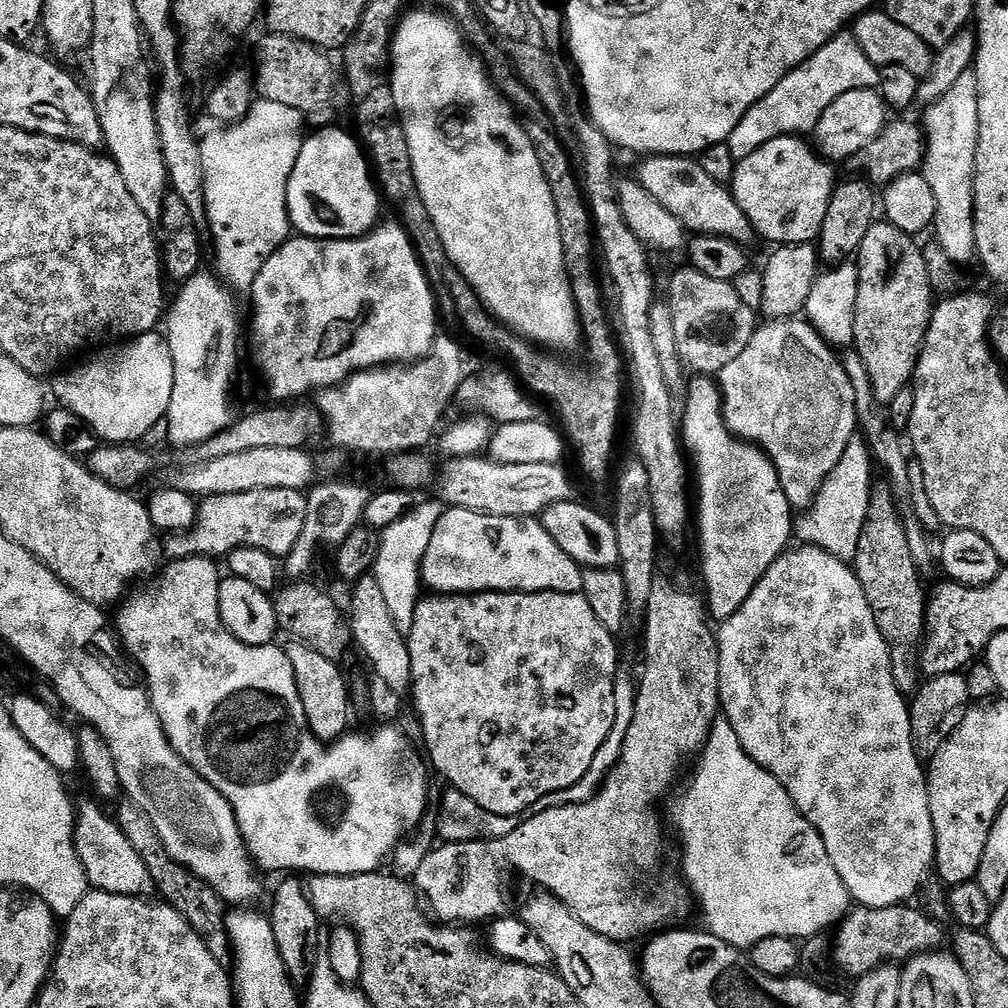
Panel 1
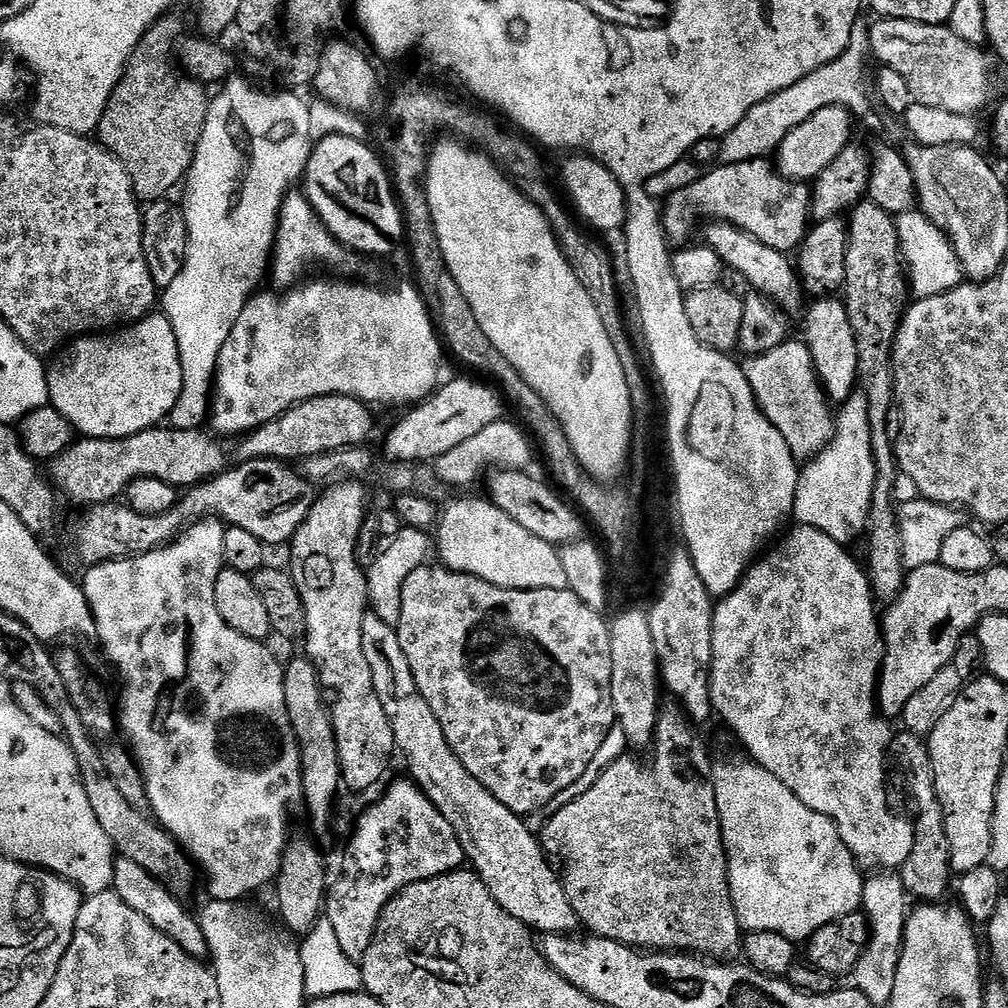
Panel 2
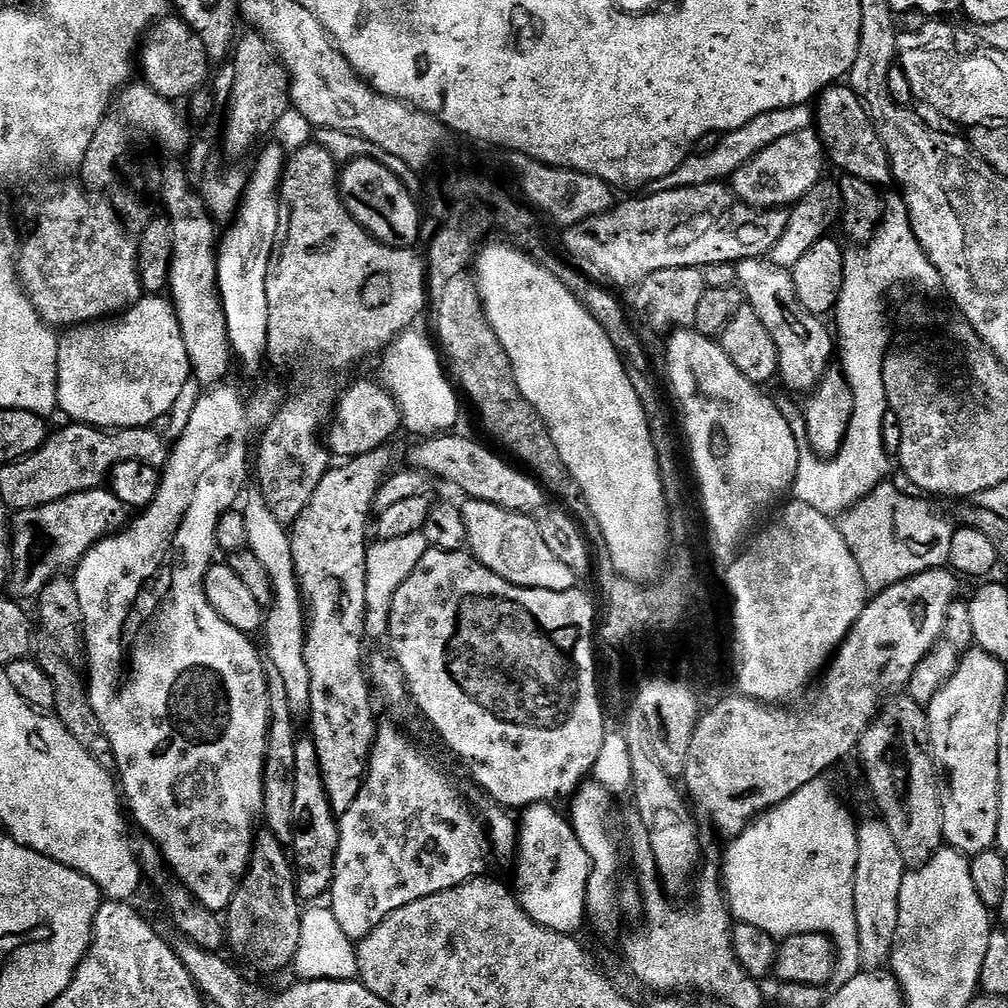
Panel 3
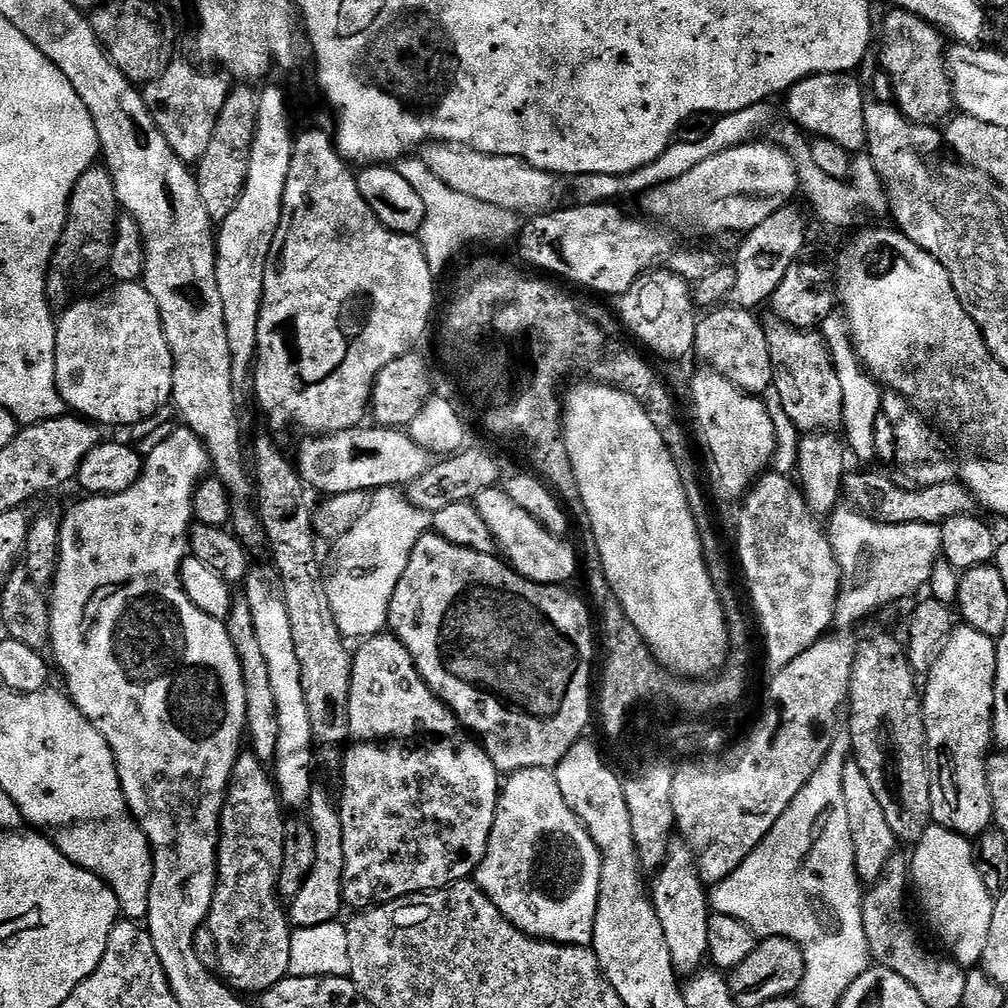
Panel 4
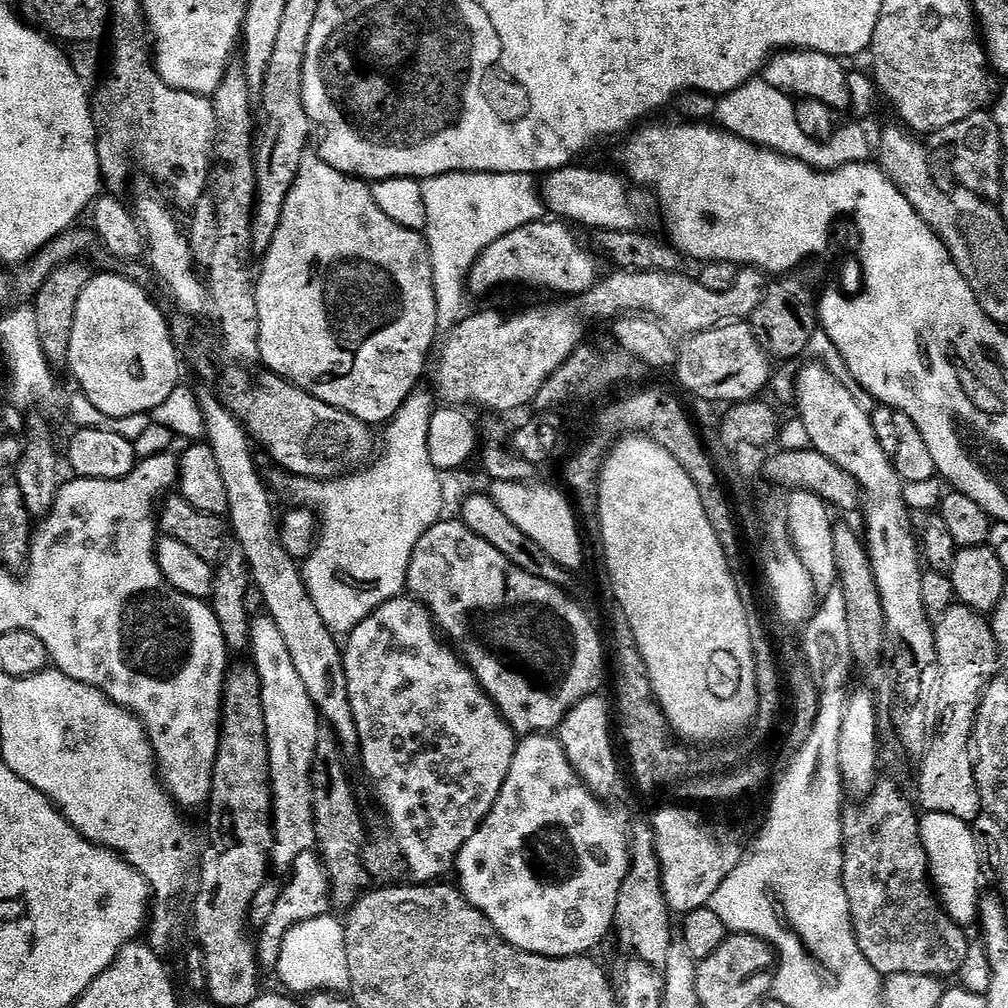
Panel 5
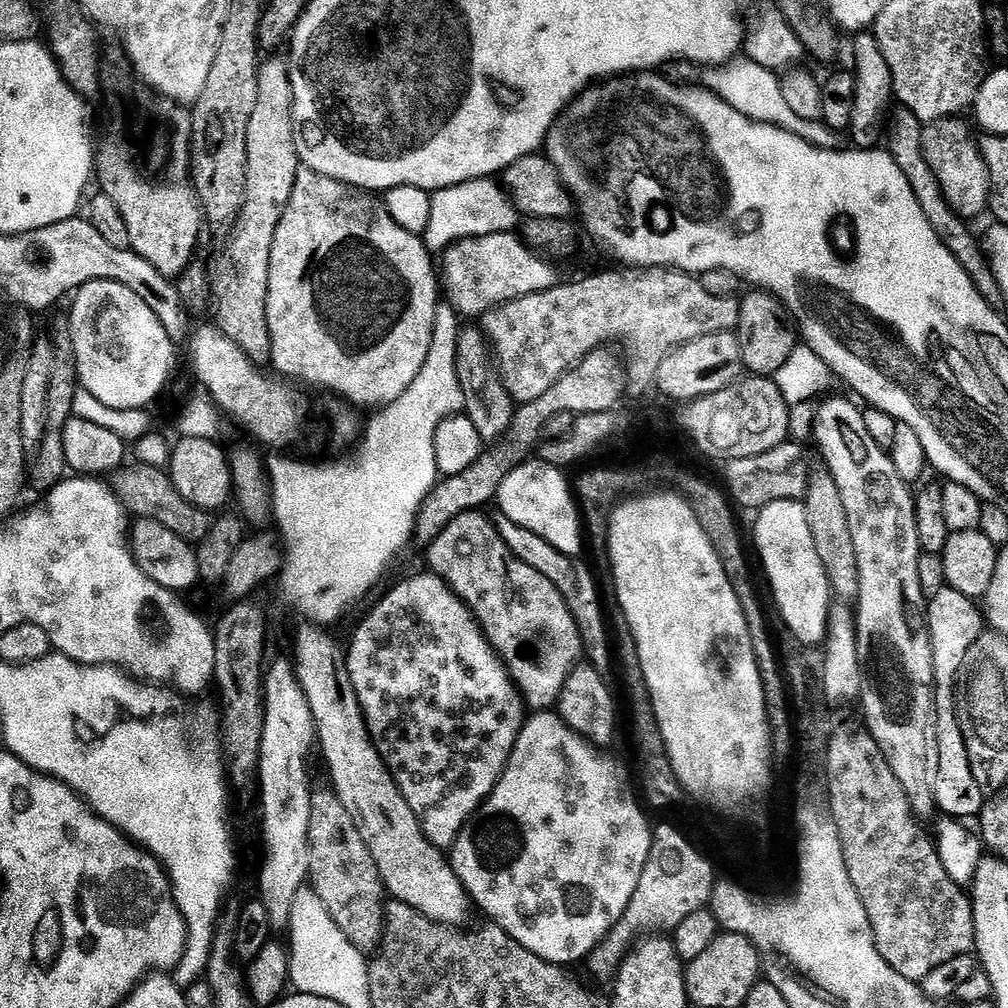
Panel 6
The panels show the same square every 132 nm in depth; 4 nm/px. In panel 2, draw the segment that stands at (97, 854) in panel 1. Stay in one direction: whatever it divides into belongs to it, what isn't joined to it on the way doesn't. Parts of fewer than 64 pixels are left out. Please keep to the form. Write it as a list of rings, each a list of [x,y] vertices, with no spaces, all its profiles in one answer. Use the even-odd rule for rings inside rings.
[[[125,856],[117,859],[113,868],[111,891],[116,892],[118,898],[126,902],[126,906],[131,906],[132,909],[138,910],[138,914],[143,914],[150,921],[150,926],[154,926],[154,930],[162,930],[166,938],[174,938],[174,942],[178,942],[178,946],[182,946],[182,950],[186,950],[188,956],[193,956],[196,960],[204,960],[209,955],[206,934],[202,934],[199,919],[193,913],[191,916],[183,905],[185,903],[164,883],[153,878],[146,870],[142,870],[138,862],[130,862],[130,858]]]

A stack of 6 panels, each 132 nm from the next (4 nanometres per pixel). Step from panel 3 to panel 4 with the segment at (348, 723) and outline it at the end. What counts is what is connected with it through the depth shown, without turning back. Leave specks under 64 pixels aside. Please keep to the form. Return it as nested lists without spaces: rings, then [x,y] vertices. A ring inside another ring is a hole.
[[[313,783],[312,793],[306,805],[306,819],[312,823],[314,830],[314,866],[310,866],[310,874],[306,882],[302,882],[302,890],[287,905],[289,921],[296,928],[322,926],[339,921],[340,908],[344,903],[344,847],[342,846],[342,818],[337,797],[326,785]]]

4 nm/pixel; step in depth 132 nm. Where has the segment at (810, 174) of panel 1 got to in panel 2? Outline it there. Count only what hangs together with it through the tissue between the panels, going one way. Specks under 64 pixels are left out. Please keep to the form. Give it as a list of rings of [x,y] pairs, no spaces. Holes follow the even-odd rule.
[[[768,158],[720,164],[705,172],[701,180],[678,189],[669,198],[668,209],[663,209],[664,231],[673,245],[687,245],[688,235],[703,216],[708,222],[732,224],[785,254],[795,253],[804,243],[812,215],[812,189],[807,183],[788,180]]]

